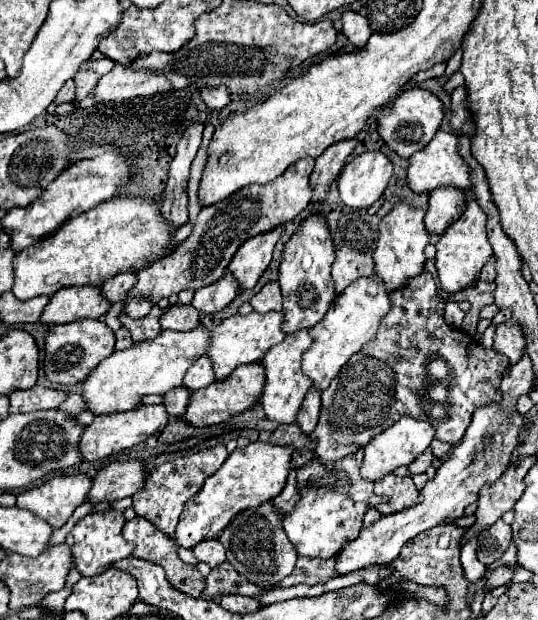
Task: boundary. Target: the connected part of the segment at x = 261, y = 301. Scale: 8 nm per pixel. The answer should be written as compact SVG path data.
M267 283L251 301L251 307L255 313L269 313L269 311L281 311L281 289L279 283Z

